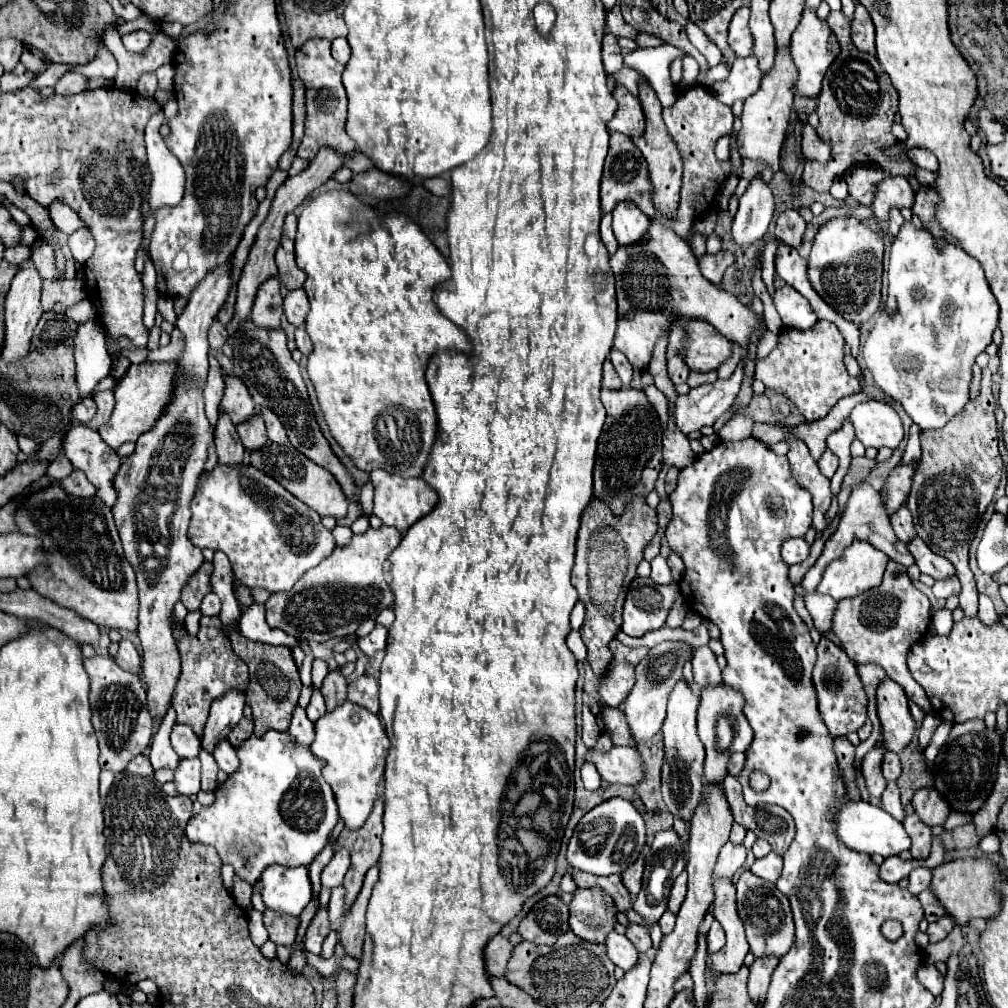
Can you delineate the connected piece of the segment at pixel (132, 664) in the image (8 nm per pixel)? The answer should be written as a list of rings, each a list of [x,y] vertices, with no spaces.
[[[126,639],[120,641],[120,647],[118,647],[118,653],[114,655],[114,661],[118,667],[122,667],[126,671],[132,671],[132,673],[140,671],[140,655],[138,655],[136,647]]]

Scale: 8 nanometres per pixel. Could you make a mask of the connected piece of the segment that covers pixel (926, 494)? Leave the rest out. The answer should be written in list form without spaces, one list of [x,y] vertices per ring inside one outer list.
[[[990,369],[982,371],[982,389],[980,395],[966,403],[964,411],[948,421],[942,429],[922,431],[922,459],[914,475],[912,491],[908,497],[908,509],[914,517],[914,527],[920,539],[928,547],[946,557],[958,573],[962,583],[960,607],[964,615],[974,617],[978,613],[978,591],[974,575],[968,567],[968,547],[974,539],[976,527],[994,499],[994,493],[1002,477],[1002,459],[998,453],[998,433],[996,433],[996,399],[992,395],[992,373]]]

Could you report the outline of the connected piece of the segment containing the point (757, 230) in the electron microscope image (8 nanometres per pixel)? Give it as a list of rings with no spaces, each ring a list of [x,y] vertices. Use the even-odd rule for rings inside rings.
[[[756,175],[750,181],[746,193],[740,197],[740,207],[734,215],[732,223],[734,241],[742,247],[760,241],[770,225],[772,213],[774,213],[772,191],[762,181],[762,177]]]

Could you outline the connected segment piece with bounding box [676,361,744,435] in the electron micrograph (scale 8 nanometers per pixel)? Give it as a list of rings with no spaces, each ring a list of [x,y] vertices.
[[[740,361],[730,379],[716,379],[714,383],[700,385],[696,389],[690,389],[690,393],[680,395],[676,401],[678,429],[688,435],[706,425],[714,425],[714,421],[734,405],[742,375],[744,371]]]

